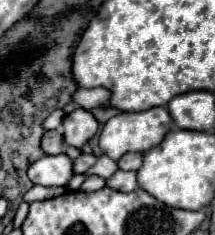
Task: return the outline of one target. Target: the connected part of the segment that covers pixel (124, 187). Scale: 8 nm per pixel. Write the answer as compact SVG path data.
M118 169L108 181L106 181L112 189L118 189L118 191L132 191L138 187L138 181L136 181L136 171L122 171Z

